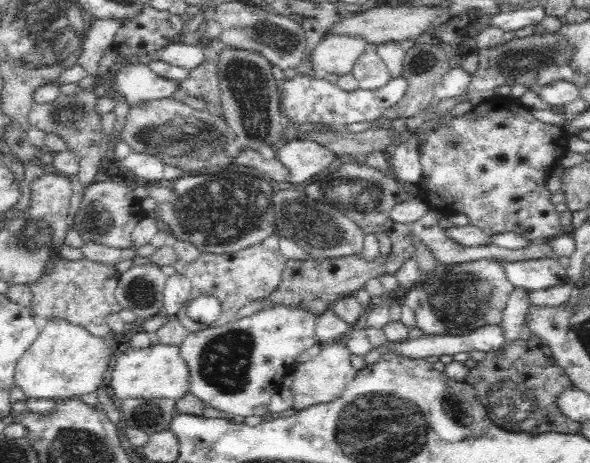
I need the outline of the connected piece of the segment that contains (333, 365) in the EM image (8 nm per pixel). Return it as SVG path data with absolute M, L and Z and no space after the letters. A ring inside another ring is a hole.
M346 343L323 345L320 354L312 361L297 365L292 373L294 380L291 384L293 409L302 411L311 405L330 403L342 395L345 387L357 374L350 361L350 351Z

